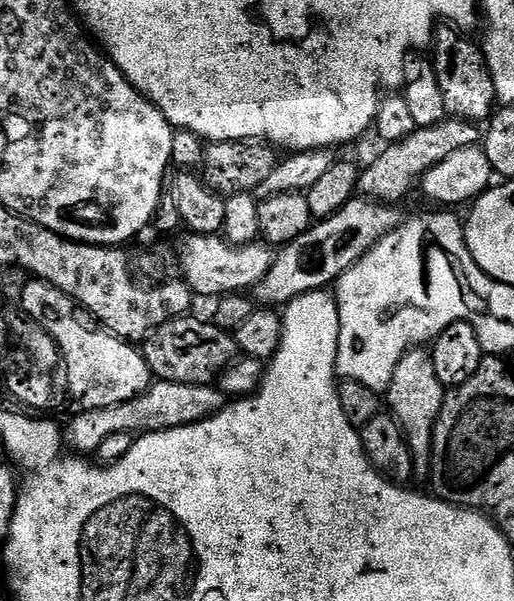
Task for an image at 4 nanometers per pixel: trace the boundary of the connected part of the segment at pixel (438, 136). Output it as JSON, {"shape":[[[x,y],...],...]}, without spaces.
{"shape":[[[445,118],[428,128],[415,127],[411,136],[399,140],[397,144],[386,144],[383,152],[367,168],[363,167],[359,171],[358,192],[365,199],[376,200],[380,204],[398,204],[413,188],[415,191],[422,175],[432,170],[432,166],[456,154],[456,150],[468,150],[475,147],[479,140],[479,125],[469,120]]]}

